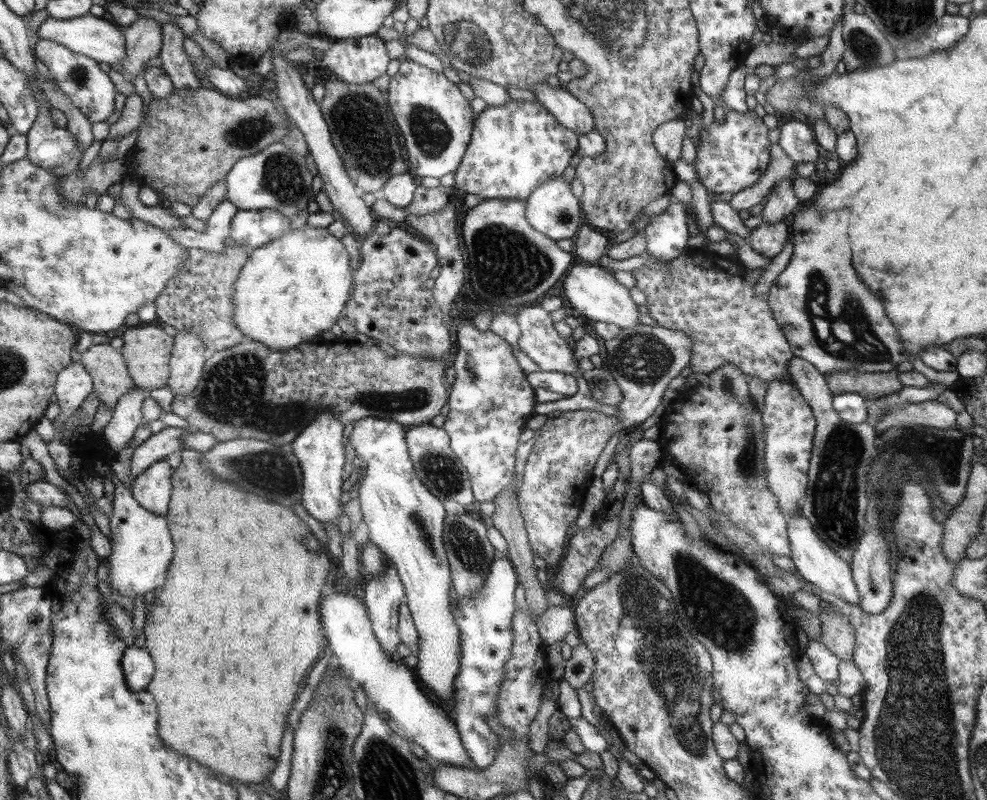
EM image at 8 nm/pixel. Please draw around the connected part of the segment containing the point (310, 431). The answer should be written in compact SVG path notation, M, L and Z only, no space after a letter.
M322 411L290 444L303 472L303 495L301 504L303 504L312 518L315 518L323 525L330 523L338 526L338 519L344 512L343 506L340 506L340 496L343 496L340 486L343 486L342 472L344 472L344 470L342 470L342 468L344 468L344 448L342 448L344 426L342 426L342 423L338 417L333 415L332 411Z

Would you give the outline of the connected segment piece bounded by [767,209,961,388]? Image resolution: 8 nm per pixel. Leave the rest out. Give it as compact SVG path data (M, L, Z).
M840 209L836 212L799 212L795 214L792 224L793 254L785 270L782 271L767 294L769 307L773 311L774 320L784 330L793 356L810 361L824 376L832 371L853 370L858 372L890 372L900 362L907 360L930 382L940 383L950 388L961 376L958 371L940 372L926 366L921 356L911 357L903 338L894 328L890 316L884 310L884 304L878 294L868 290L868 286L860 280L853 264L849 228L853 212Z

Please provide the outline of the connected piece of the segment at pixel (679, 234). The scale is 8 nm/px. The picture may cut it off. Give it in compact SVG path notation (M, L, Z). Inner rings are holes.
M671 202L659 215L654 215L643 229L647 254L669 262L678 258L690 240L688 232L688 214L679 202Z

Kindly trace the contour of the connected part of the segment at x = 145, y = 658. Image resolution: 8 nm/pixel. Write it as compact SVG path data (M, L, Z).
M132 645L126 651L123 662L129 685L135 690L147 690L154 674L151 654L143 647Z

